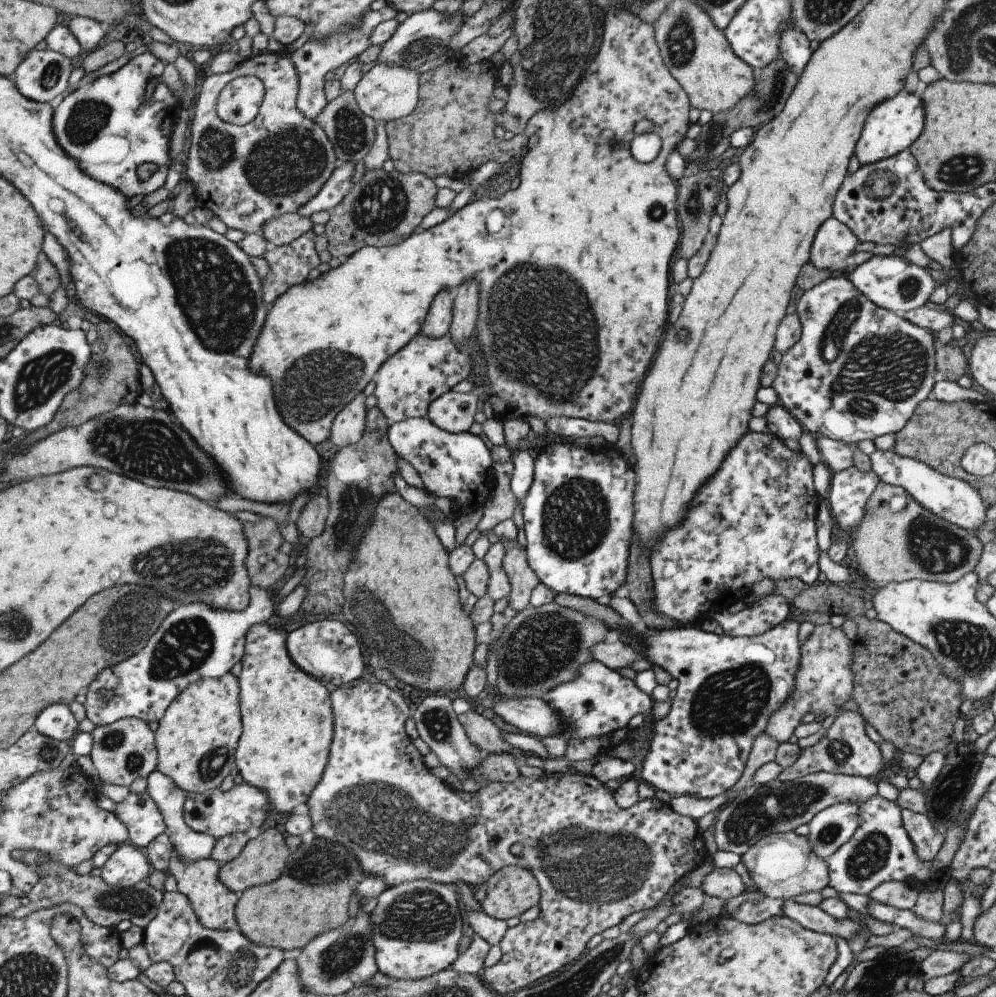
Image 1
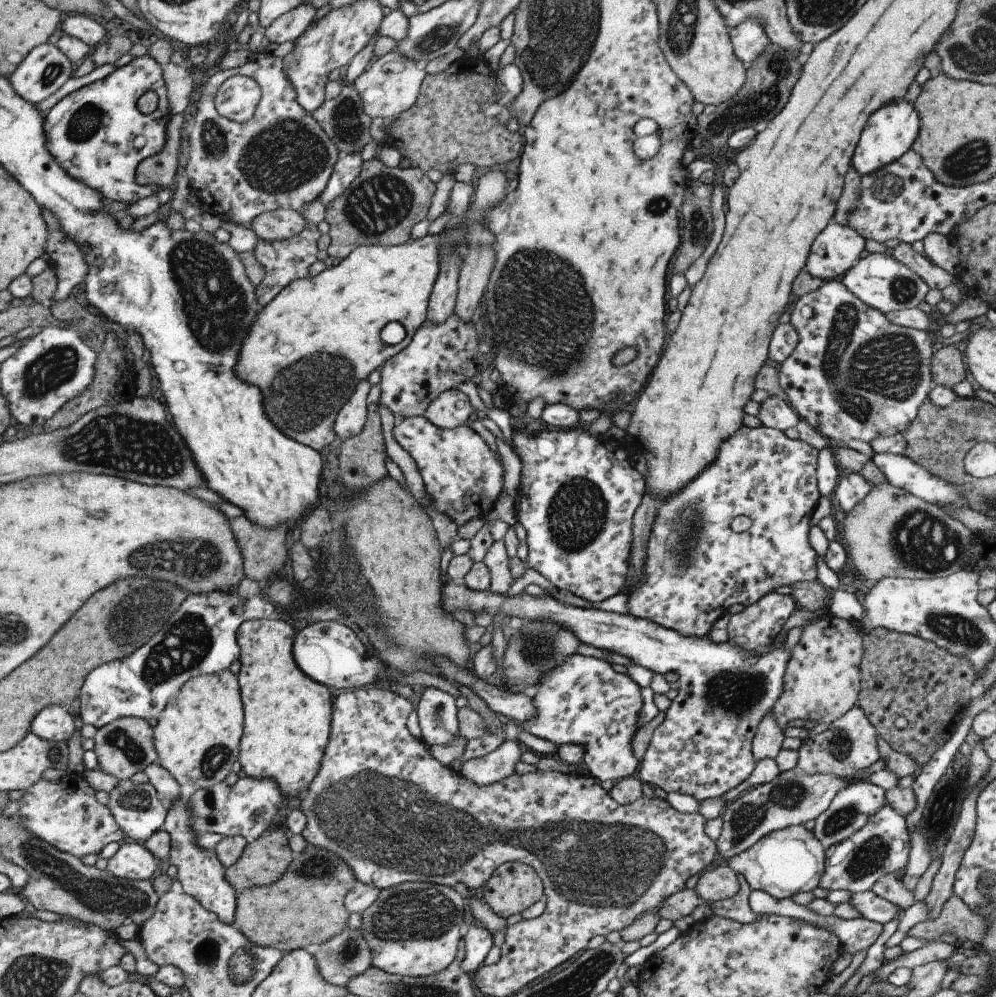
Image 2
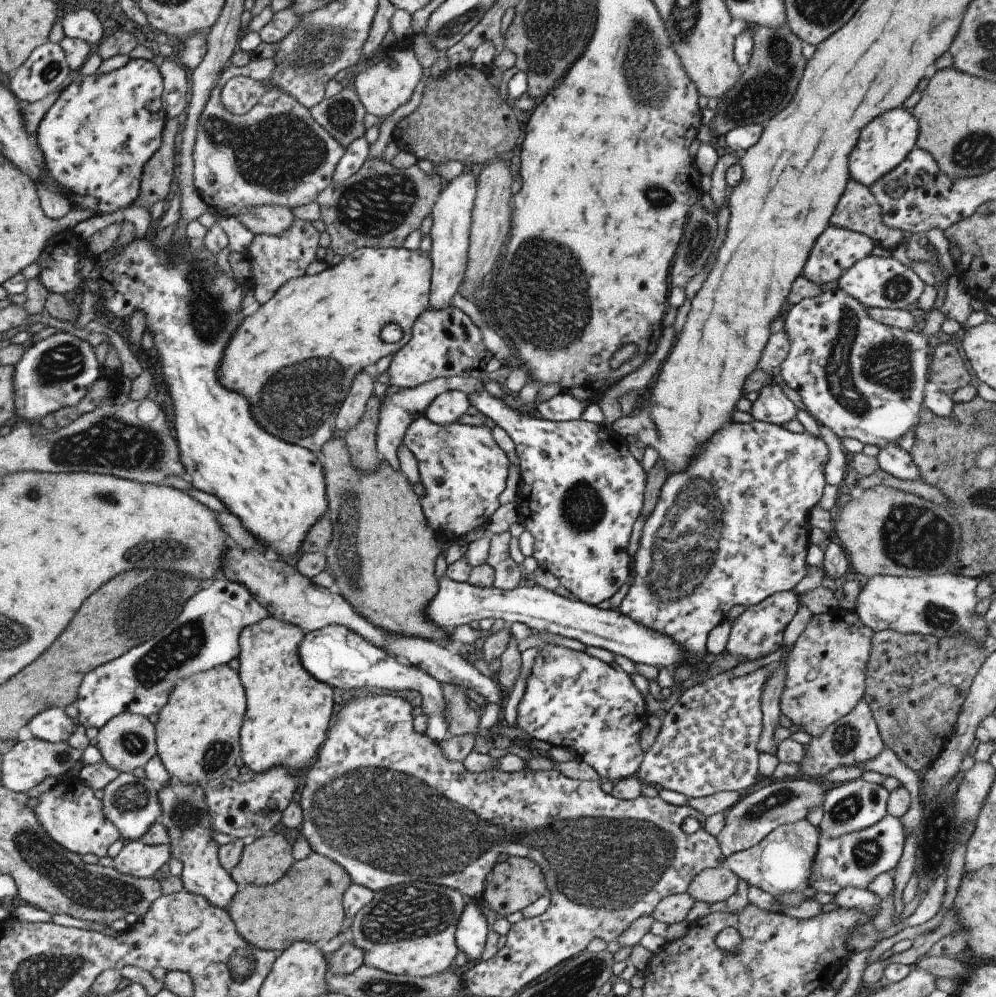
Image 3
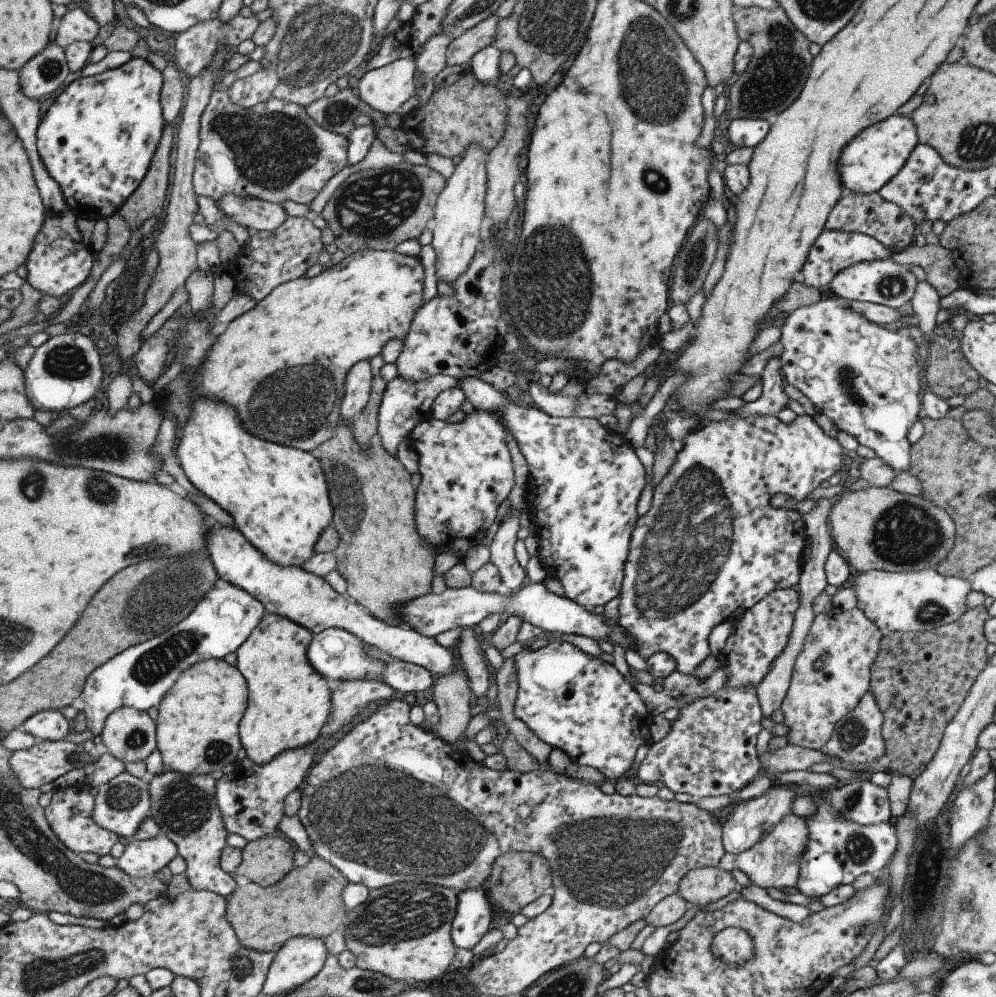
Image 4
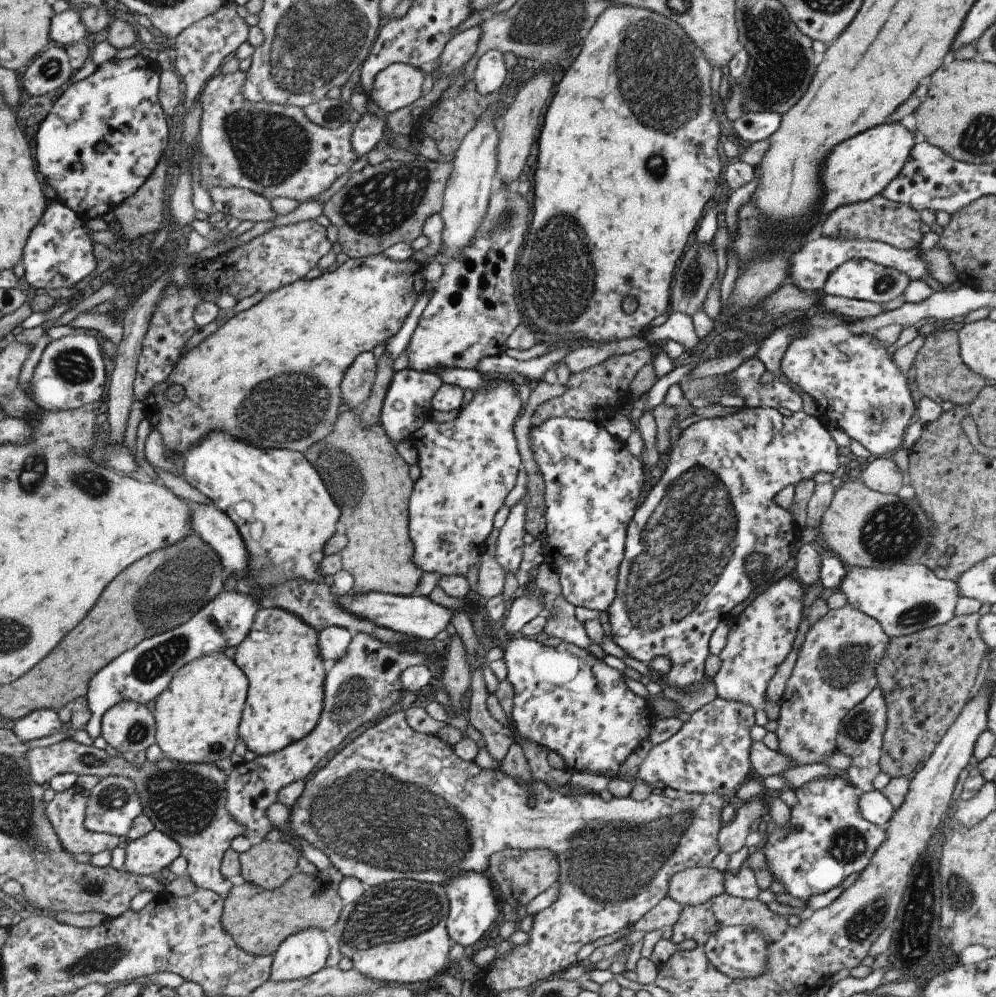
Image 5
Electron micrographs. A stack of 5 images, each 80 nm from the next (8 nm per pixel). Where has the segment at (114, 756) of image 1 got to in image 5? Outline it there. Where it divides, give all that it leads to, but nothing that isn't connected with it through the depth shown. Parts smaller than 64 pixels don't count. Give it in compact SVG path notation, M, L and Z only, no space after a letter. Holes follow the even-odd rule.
M121 701L102 718L102 736L104 740L118 752L134 752L138 757L143 756L151 745L157 742L158 722L154 712L137 701Z

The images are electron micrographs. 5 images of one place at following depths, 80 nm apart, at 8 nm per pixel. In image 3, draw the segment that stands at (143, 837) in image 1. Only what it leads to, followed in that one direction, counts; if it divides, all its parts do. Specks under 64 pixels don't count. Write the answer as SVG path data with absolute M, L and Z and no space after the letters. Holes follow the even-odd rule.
M131 772L123 773L113 779L103 788L103 810L105 816L119 829L123 838L130 841L139 841L148 833L152 824L155 824L163 814L163 809L158 797L162 784L148 776L138 778Z

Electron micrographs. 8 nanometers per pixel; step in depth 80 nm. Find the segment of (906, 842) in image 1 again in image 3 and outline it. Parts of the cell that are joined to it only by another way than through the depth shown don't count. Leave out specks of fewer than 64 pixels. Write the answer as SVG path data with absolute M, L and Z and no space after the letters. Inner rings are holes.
M887 815L867 828L831 838L818 835L815 856L811 863L808 886L815 892L835 894L840 888L865 886L881 872L895 868L904 843L904 834L898 818Z

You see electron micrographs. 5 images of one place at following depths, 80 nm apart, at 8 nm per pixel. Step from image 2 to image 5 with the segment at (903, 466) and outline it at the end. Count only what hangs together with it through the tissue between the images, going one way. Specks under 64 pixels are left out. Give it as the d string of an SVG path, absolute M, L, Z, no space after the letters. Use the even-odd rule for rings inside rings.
M811 310L807 312L807 316L803 316L808 320L808 325L810 326L810 330L801 338L792 340L787 347L787 350L784 352L783 358L779 361L779 373L784 374L785 378L789 380L789 382L793 382L805 392L811 396L815 402L817 402L817 408L819 410L820 416L824 417L830 424L833 426L837 426L837 428L843 430L845 434L849 438L853 438L856 440L867 450L870 452L871 457L880 457L885 454L885 452L891 452L891 450L897 451L899 448L899 444L901 444L901 438L903 433L905 432L905 426L911 422L909 418L913 414L914 406L913 406L913 393L909 392L909 388L907 388L907 382L905 375L901 374L897 369L897 366L891 362L891 358L889 354L887 354L884 348L881 346L877 346L875 344L875 339L873 340L873 335L862 335L857 336L854 335L850 331L850 322L847 319L841 319L840 317L836 317L835 315L831 315L830 313L823 313L821 310Z

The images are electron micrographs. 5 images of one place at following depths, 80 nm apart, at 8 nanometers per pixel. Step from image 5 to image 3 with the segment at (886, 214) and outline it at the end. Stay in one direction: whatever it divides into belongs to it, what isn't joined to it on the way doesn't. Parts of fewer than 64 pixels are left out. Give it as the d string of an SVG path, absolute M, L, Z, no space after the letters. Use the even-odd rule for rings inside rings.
M848 178L828 224L868 236L874 246L889 251L901 244L903 231L887 226L882 221L882 210L877 199L865 185Z

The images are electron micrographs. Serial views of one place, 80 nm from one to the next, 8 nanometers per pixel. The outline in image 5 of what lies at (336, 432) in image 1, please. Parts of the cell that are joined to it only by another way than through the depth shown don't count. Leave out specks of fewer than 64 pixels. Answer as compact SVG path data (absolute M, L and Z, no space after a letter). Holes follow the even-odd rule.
M371 351L355 355L340 382L340 398L343 406L359 410L368 397L376 373L376 359Z

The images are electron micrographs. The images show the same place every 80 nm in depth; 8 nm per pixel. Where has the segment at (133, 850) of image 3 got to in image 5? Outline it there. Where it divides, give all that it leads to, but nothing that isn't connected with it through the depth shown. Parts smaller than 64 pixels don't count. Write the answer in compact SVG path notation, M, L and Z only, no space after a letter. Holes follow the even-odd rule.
M159 829L125 846L123 870L138 875L161 872L182 855L182 846L171 836Z

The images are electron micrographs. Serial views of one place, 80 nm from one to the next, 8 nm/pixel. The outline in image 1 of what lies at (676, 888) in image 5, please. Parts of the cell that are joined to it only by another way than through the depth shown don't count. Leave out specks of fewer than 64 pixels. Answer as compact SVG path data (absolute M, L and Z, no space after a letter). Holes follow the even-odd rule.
M715 868L706 874L701 881L699 889L707 896L715 896L721 900L735 898L739 894L748 893L755 889L751 886L746 888L744 882L733 869Z

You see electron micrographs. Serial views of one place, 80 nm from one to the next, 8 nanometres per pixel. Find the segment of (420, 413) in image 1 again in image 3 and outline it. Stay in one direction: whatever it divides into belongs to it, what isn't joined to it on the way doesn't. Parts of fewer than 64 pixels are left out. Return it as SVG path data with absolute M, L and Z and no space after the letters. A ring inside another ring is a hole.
M449 305L442 309L425 309L413 321L410 328L408 341L397 351L394 352L386 371L389 375L387 385L395 385L402 389L414 387L418 384L432 381L435 377L464 377L480 379L485 373L485 366L493 358L483 346L481 341L481 330L473 324L471 318L461 310Z

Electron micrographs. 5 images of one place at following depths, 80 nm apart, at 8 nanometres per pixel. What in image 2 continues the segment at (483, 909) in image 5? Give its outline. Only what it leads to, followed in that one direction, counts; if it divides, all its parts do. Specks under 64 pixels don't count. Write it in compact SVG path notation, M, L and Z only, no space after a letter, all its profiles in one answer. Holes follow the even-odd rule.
M464 924L462 938L465 954L460 962L460 969L469 975L482 964L487 956L488 950L492 947L492 936L485 928L485 925Z

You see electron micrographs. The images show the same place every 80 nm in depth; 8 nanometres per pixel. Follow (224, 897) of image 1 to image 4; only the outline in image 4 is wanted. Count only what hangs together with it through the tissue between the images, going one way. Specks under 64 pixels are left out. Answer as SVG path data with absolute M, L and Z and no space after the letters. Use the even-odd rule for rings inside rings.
M169 768L161 774L149 776L152 800L150 816L156 820L162 832L177 844L179 854L187 864L185 874L189 877L192 888L197 891L215 891L217 894L229 898L238 889L238 886L237 882L233 880L233 876L222 867L222 854L229 846L228 838L231 833L227 830L217 802L219 778L219 774L186 775Z

